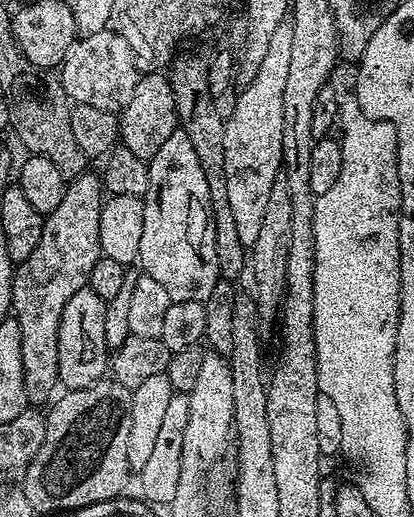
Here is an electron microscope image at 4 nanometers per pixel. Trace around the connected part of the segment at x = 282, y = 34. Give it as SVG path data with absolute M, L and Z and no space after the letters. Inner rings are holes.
M290 21L277 24L277 32L273 32L273 40L269 40L265 60L261 60L261 68L257 68L257 76L249 85L238 92L239 99L235 107L225 118L225 188L229 191L229 208L233 212L233 221L237 224L237 233L241 236L241 244L250 248L257 244L257 235L261 232L261 223L265 216L265 207L269 204L269 192L273 192L273 184L283 169L283 145L281 144L281 124L285 120L285 108L281 99L285 96L285 83L289 76L289 64L293 49L293 28Z

